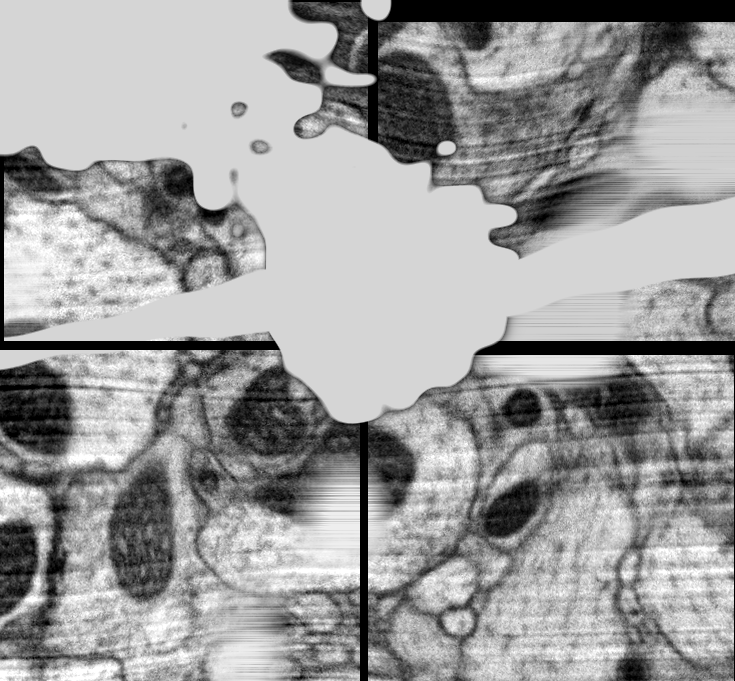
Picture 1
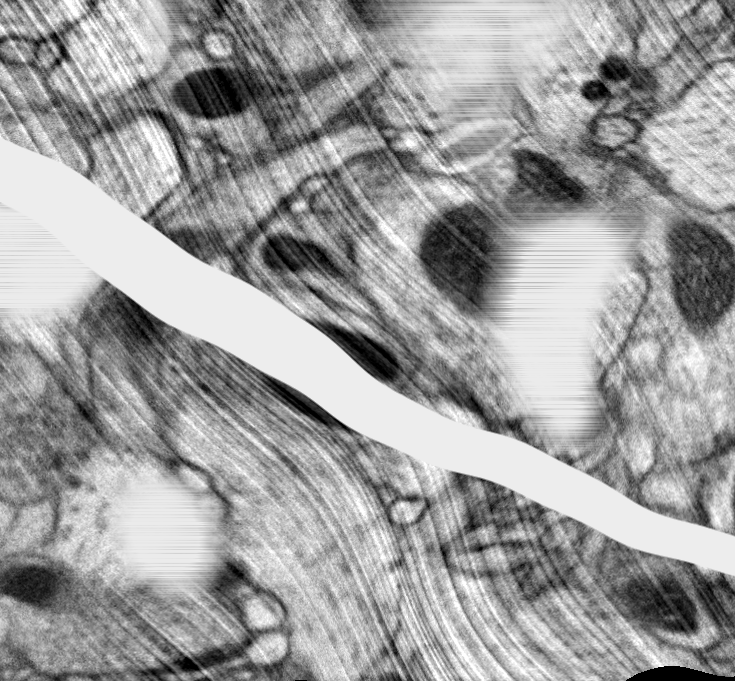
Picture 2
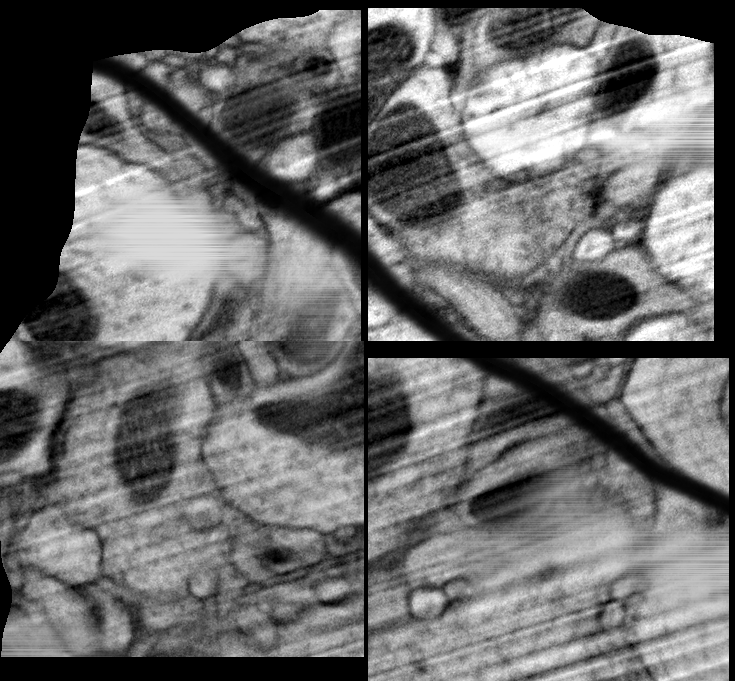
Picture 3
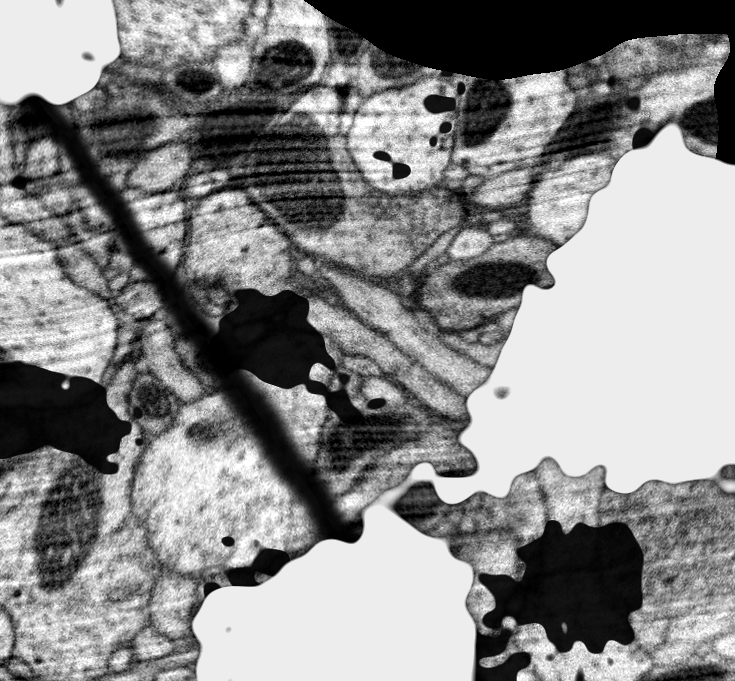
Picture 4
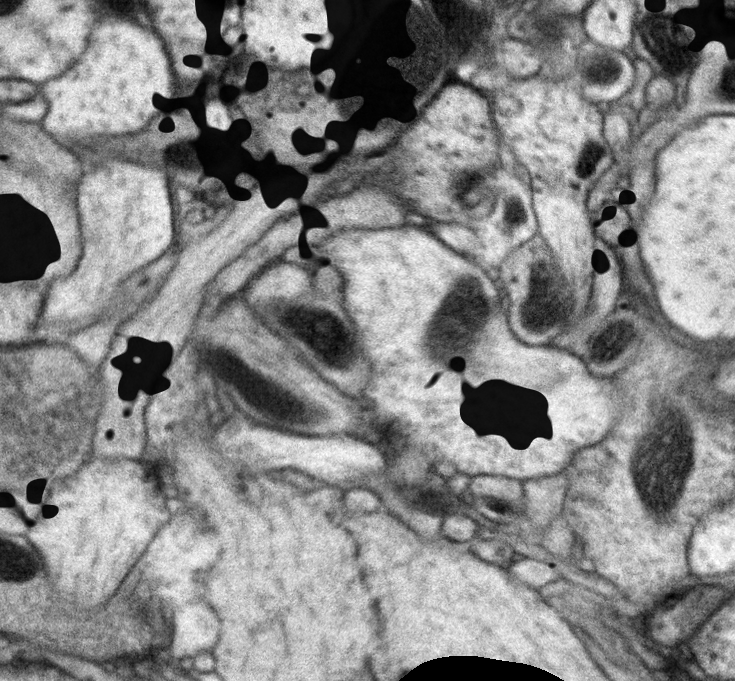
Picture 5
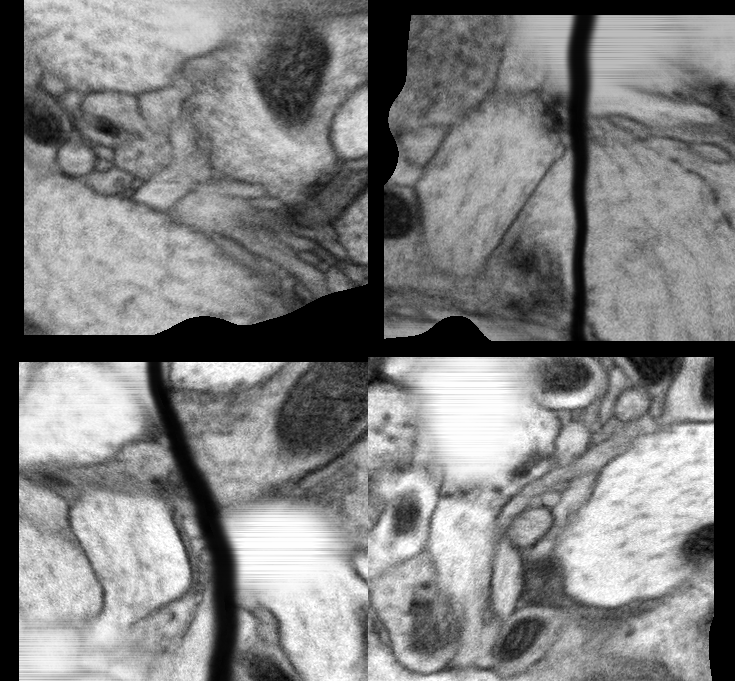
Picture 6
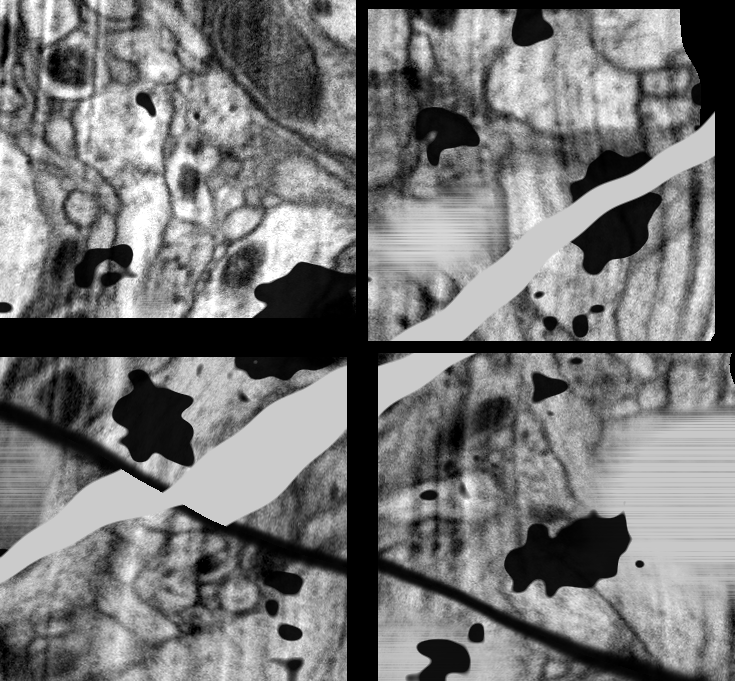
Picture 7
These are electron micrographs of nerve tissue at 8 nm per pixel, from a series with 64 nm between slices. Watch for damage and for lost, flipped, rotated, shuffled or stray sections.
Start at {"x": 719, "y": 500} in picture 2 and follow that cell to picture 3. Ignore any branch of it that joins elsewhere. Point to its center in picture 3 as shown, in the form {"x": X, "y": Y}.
{"x": 116, "y": 624}

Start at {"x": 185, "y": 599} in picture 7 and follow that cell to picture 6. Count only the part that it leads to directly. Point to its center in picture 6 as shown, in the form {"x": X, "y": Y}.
{"x": 148, "y": 151}

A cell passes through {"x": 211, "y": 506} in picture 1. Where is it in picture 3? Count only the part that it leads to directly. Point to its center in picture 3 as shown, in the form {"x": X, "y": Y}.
{"x": 231, "y": 382}

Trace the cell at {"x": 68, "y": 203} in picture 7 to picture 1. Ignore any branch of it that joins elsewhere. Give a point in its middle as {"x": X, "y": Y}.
{"x": 209, "y": 277}

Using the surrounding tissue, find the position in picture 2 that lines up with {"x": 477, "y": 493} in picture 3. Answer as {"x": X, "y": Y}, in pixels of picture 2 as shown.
{"x": 379, "y": 343}

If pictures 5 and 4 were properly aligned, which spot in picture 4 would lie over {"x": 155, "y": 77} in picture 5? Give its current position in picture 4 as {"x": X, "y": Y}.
{"x": 547, "y": 205}

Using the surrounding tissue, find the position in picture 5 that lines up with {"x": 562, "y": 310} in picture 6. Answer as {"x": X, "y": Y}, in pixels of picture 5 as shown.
{"x": 166, "y": 667}

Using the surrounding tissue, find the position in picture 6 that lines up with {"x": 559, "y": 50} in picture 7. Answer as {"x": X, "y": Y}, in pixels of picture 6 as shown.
{"x": 58, "y": 391}

